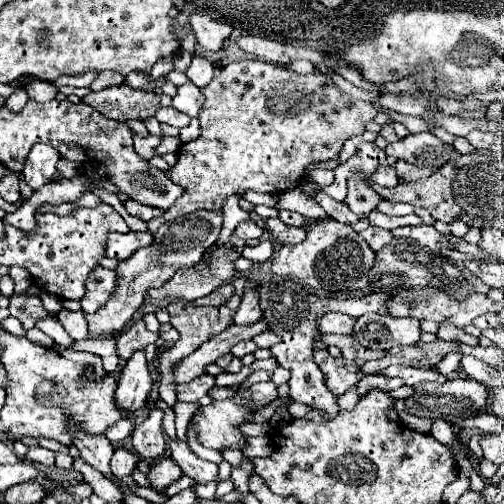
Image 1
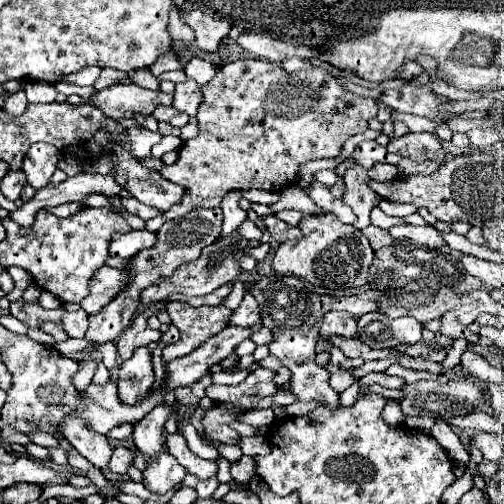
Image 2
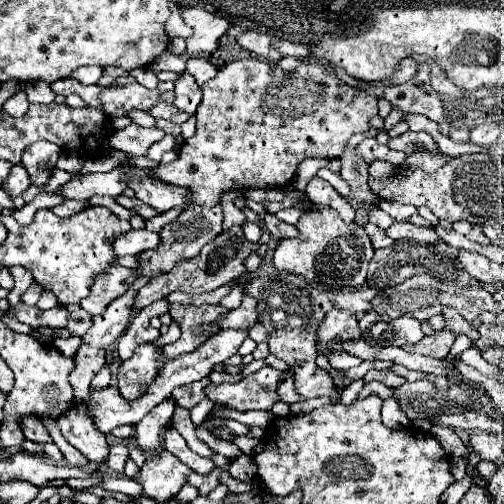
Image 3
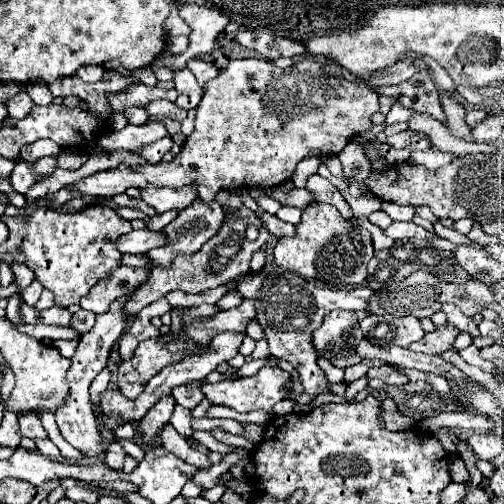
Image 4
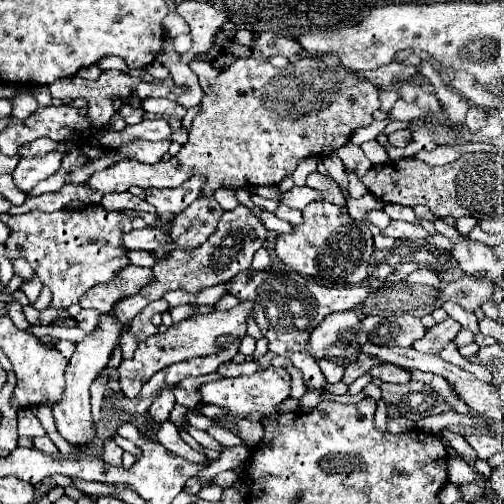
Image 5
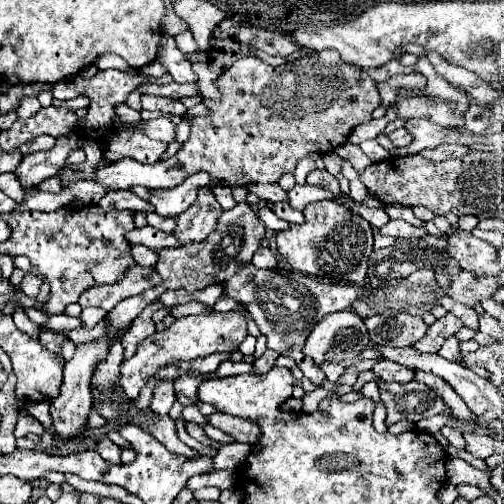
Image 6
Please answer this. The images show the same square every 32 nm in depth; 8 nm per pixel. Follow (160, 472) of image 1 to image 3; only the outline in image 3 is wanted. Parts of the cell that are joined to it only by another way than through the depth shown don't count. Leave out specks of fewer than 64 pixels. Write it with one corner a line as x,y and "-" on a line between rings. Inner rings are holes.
164,450
156,452
156,456
146,458
136,482
144,486
144,492
150,498
154,498
156,502
166,502
178,494
188,474
188,468
184,468
184,464
176,460
176,456

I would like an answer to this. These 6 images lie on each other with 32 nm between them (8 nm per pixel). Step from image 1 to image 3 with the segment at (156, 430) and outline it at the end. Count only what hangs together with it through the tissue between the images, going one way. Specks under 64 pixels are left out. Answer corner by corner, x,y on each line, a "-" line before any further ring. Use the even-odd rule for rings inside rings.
164,400
148,416
136,424
136,444
144,452
156,452
162,448
162,432
174,414
174,400

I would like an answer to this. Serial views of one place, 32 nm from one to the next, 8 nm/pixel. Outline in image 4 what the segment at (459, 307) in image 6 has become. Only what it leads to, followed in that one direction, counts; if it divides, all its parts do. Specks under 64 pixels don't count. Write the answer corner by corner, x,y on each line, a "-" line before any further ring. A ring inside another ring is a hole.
444,304
444,306
442,306
442,312
446,314
448,324
452,324
454,328
458,328
460,332
468,332
472,338
480,336
476,322
474,322
474,320
468,320
468,316
464,316
454,304

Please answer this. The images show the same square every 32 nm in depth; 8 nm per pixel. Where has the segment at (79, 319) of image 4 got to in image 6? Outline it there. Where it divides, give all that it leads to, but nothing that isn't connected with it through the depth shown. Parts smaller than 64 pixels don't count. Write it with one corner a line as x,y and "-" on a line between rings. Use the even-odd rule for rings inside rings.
86,308
86,310
82,310
82,314
80,314
82,326
84,328
94,328
98,324
98,320
104,318
104,314
106,312
100,312
100,308

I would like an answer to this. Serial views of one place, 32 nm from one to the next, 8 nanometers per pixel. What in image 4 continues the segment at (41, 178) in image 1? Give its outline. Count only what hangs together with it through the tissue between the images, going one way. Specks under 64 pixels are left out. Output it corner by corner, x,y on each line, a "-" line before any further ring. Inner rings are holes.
42,140
42,142
28,144
28,148
24,148
24,152
22,152
22,158
24,158
24,162
34,164
34,162
38,162
40,158
46,158
46,156
56,158
58,154
60,154
60,146
58,146
58,144
52,144
52,142

